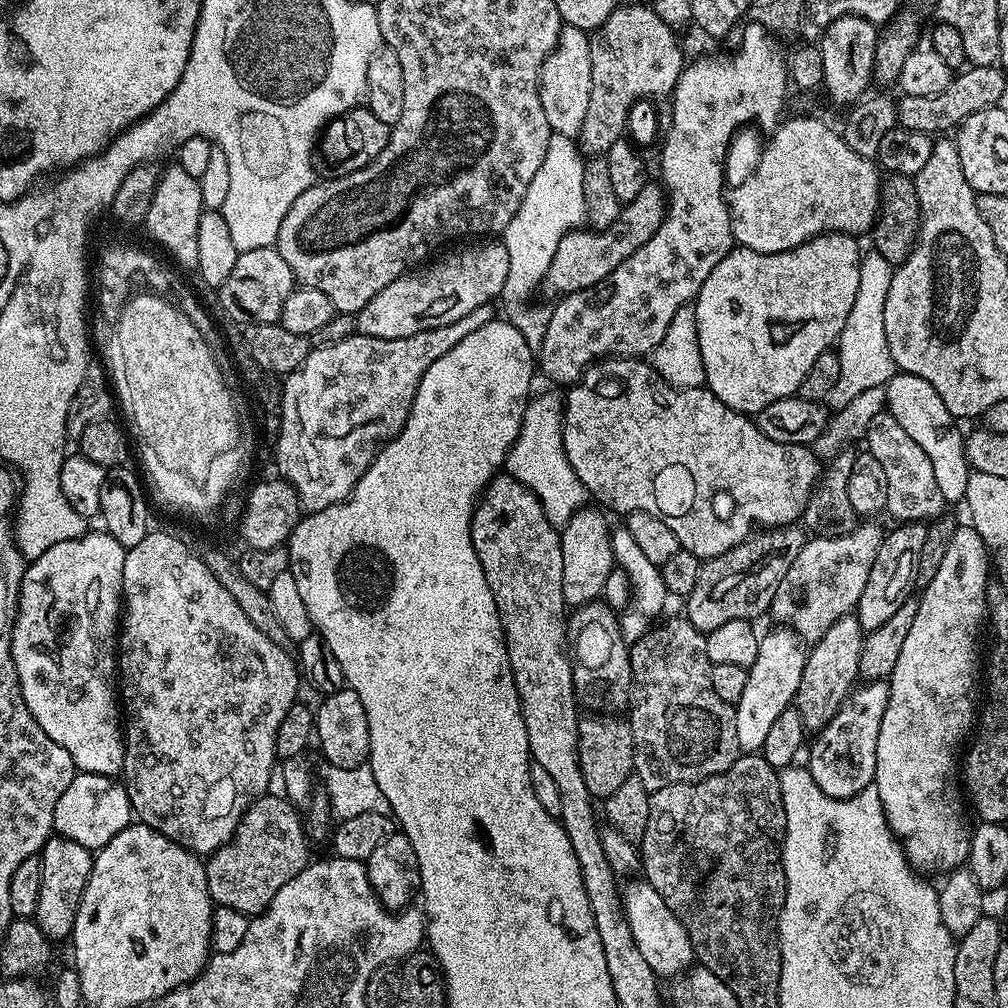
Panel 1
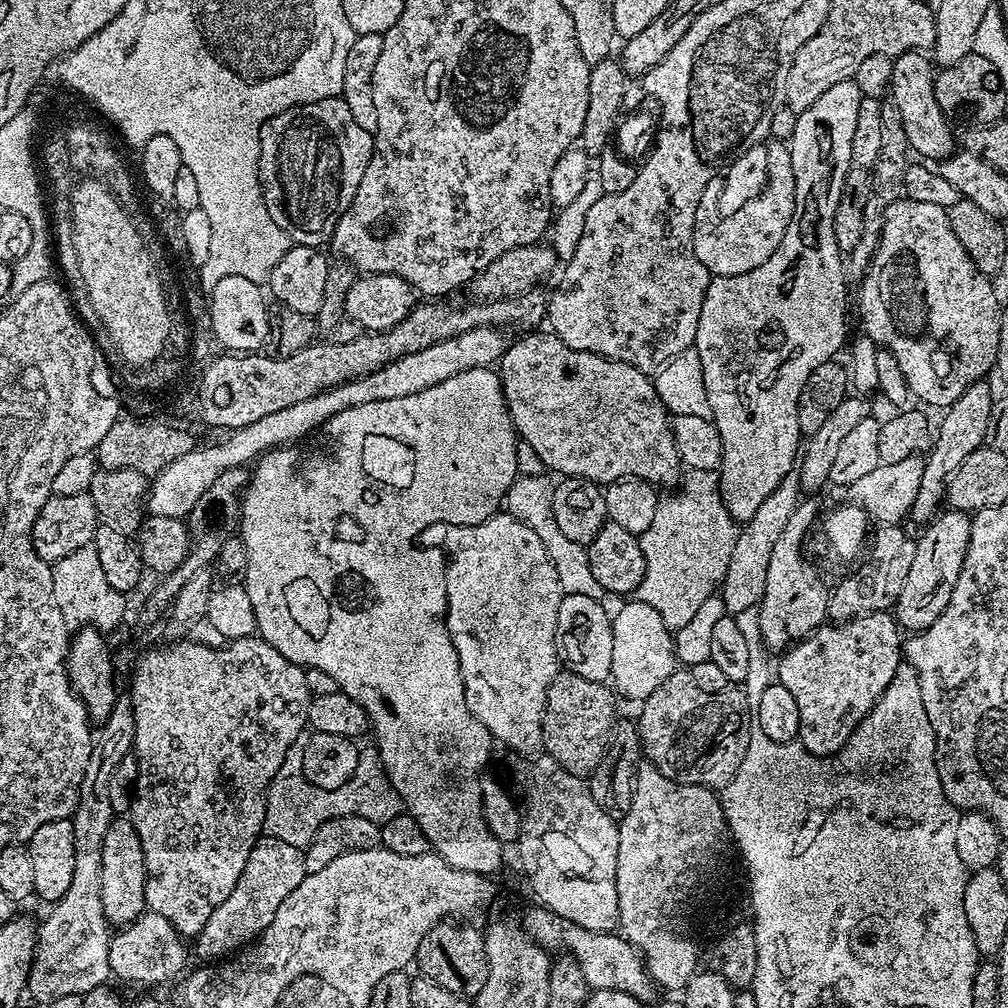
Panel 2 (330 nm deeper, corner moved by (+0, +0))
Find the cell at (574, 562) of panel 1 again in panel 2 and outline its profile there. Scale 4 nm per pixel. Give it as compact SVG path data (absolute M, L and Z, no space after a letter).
M566 594L558 606L558 622L556 623L556 651L560 653L563 667L574 674L582 674L582 678L590 678L601 682L612 675L612 655L614 654L614 638L612 637L612 616L603 608L600 600L590 598L586 594Z

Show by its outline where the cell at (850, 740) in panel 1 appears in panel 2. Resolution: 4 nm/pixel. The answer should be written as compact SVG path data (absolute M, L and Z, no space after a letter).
M891 611L866 612L863 616L857 616L851 620L825 623L817 628L811 636L806 636L803 640L793 643L781 656L784 657L780 660L780 668L778 664L778 682L782 686L786 686L786 690L790 690L790 694L794 694L794 702L798 702L798 718L800 719L798 743L801 749L810 753L811 756L835 756L837 752L844 749L846 742L862 722L862 718L866 718L866 714L870 714L870 710L880 700L880 695L887 690L890 682L895 678L896 671L902 667L902 629Z

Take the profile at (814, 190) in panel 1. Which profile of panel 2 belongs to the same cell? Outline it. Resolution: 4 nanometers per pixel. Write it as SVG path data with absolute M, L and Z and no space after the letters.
M784 142L771 143L768 150L768 182L752 200L746 202L734 214L717 215L709 224L704 218L696 221L694 250L712 276L746 274L746 270L762 266L762 262L766 262L766 258L770 258L770 254L778 250L778 242L782 242L782 234L786 234L786 226L790 226L792 212L796 208L796 173L793 171L793 154L789 145Z

